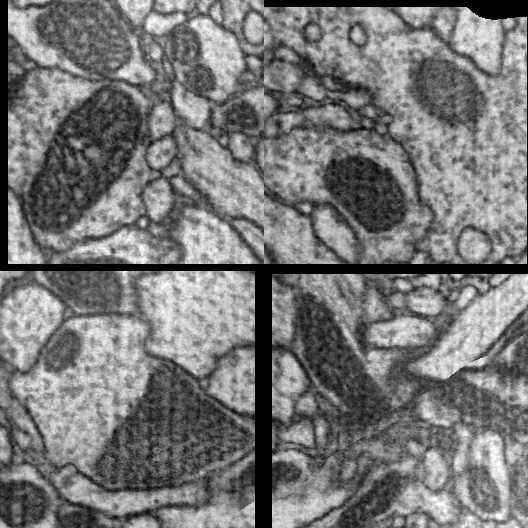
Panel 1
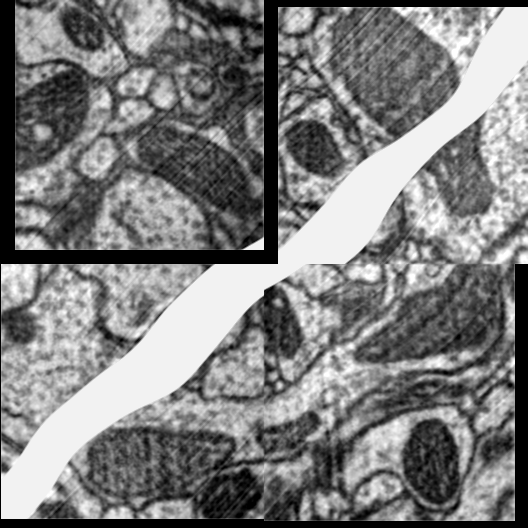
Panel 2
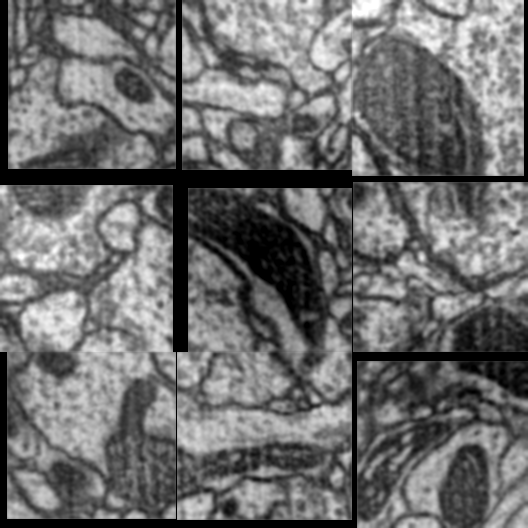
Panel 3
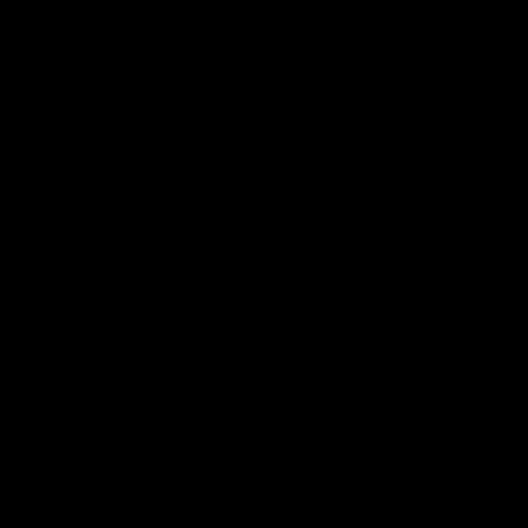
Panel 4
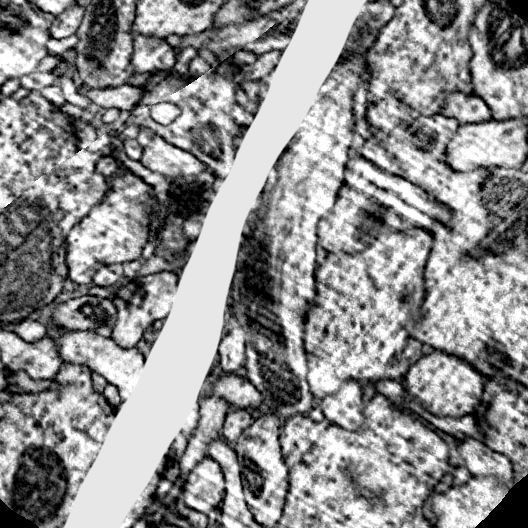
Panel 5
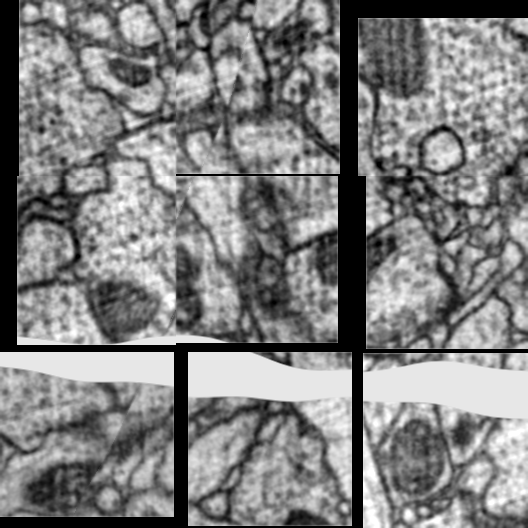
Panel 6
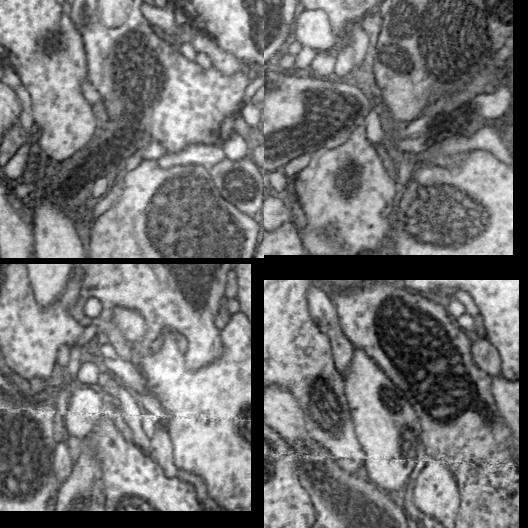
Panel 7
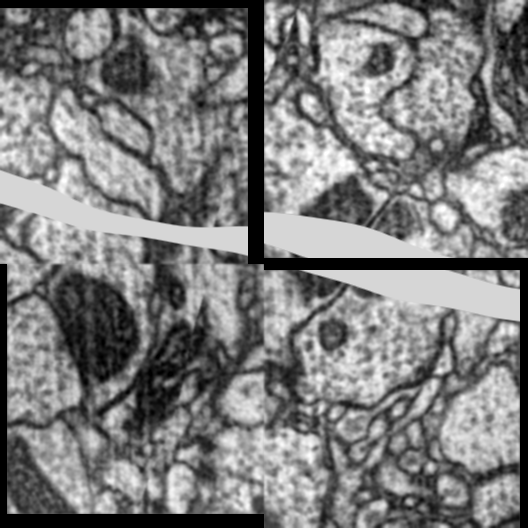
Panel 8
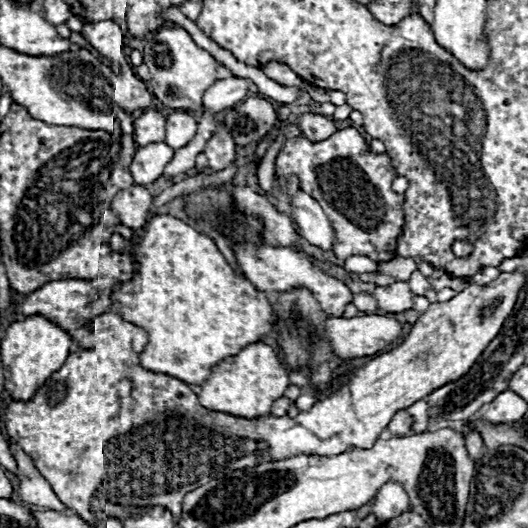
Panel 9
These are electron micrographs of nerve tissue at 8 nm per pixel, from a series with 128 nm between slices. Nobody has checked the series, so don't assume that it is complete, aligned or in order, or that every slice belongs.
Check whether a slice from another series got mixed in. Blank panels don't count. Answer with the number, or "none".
7

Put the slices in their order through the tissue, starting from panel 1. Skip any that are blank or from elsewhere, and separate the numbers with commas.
1, 9, 2, 3, 5, 6, 8

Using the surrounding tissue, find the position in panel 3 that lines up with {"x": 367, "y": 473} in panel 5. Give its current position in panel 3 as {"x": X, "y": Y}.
{"x": 47, "y": 195}

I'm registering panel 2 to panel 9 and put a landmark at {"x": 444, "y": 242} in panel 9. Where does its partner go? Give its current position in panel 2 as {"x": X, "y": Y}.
{"x": 443, "y": 227}

